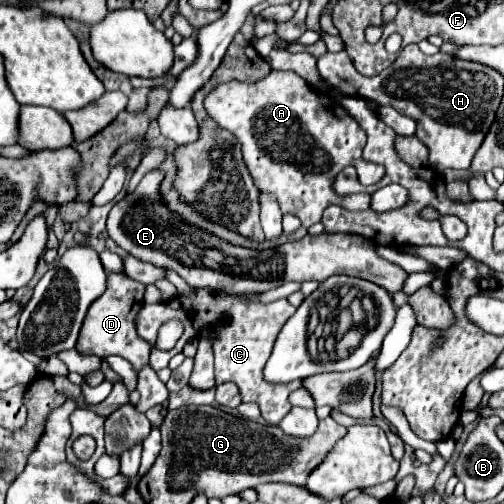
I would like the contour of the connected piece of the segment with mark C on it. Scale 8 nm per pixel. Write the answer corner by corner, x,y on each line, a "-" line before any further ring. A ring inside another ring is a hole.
198,289
198,295
194,299
188,297
176,297
166,303
154,303
154,305
144,305
136,317
136,327
140,337
144,337
150,345
156,343
158,329
170,321
170,319
180,319
184,323
184,333
178,339
178,343
170,351
162,349
152,349
150,355
150,367
154,371
160,371
168,367
168,361
172,355
180,353
182,347
200,335
202,329
210,329
212,341
214,341
214,357
216,357
216,385
232,381
238,385
242,401
254,401
262,409
262,417
270,421
272,425
278,425
282,417
286,417
292,409
288,395
294,389
300,389
302,381
292,381
292,383
270,383
264,379
264,365
272,353
274,339
280,333
282,325
296,313
296,307
290,305
286,299
278,299
270,305
262,303
242,303
236,299
236,295
226,295
226,293
214,293
208,289
-
216,323
216,329
212,329

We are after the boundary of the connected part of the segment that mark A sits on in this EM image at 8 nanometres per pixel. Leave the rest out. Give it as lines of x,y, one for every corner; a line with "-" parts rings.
272,71
264,79
256,83
244,81
228,81
212,89
204,99
204,109
212,121
216,121
222,129
228,129
236,135
242,145
242,159
248,167
248,173
254,179
254,185
262,193
270,193
276,197
284,215
292,213
302,221
302,227
310,227
320,221
322,211
328,205
340,205
350,211
362,211
370,207
368,193
352,193
352,195
338,195
334,191
336,175
352,165
366,145
364,129
346,113
346,109
328,93
314,91
308,81
304,81
294,71

